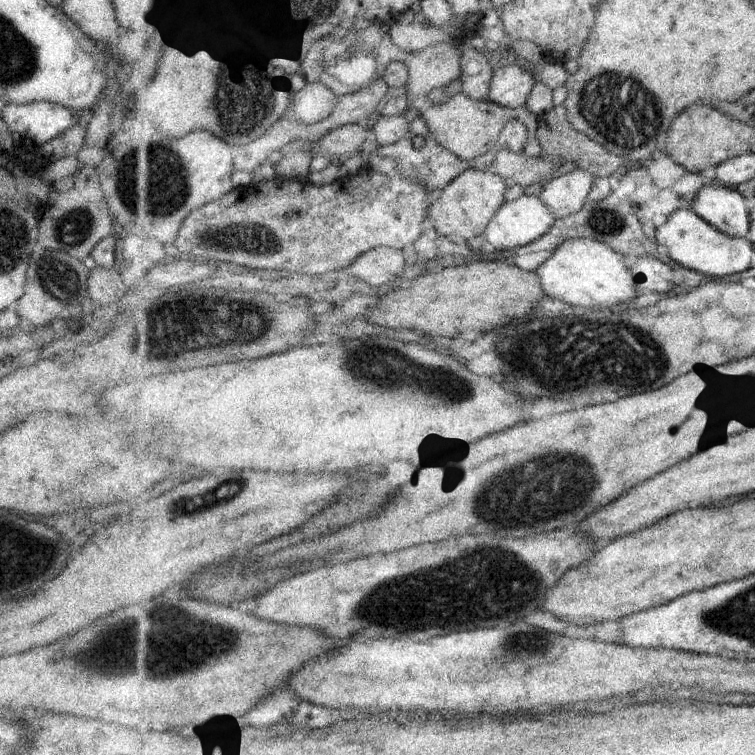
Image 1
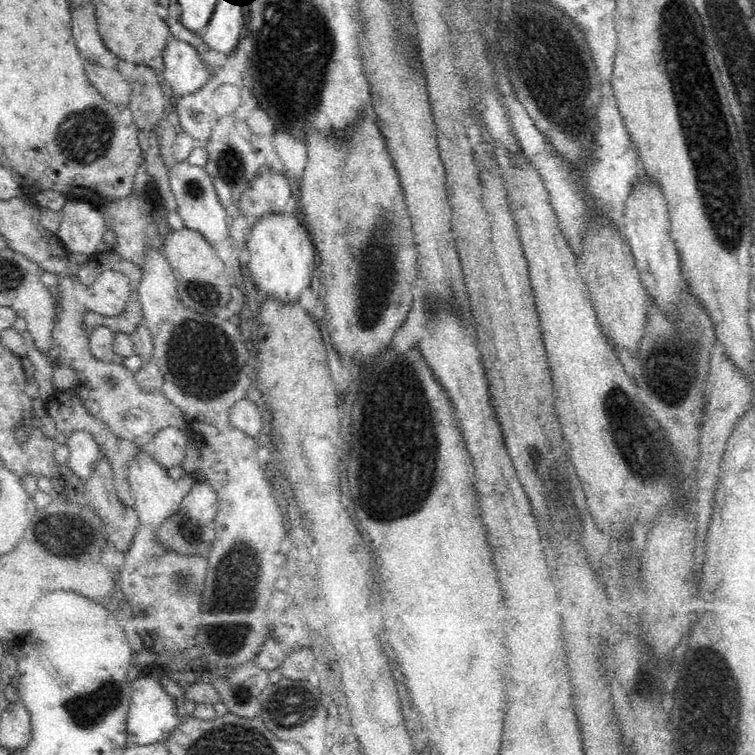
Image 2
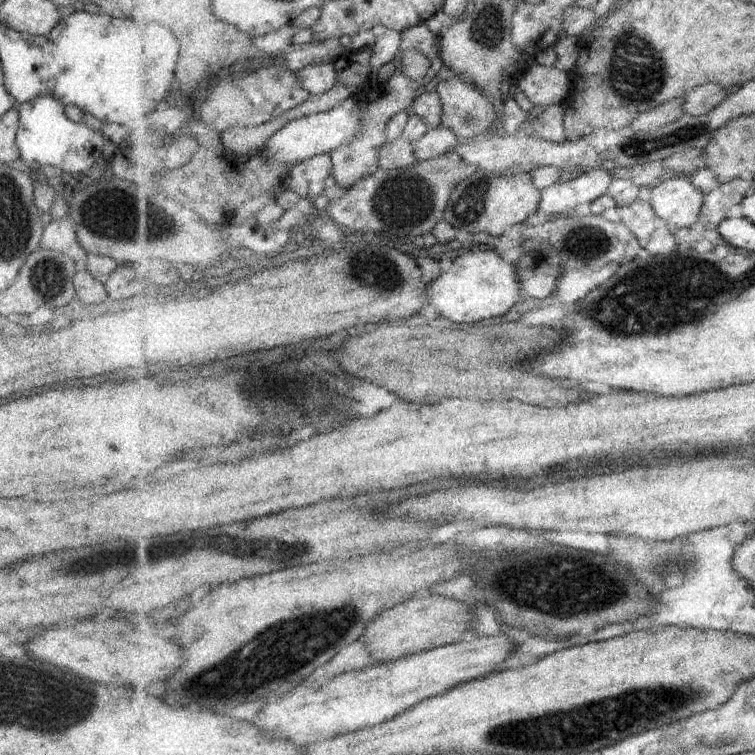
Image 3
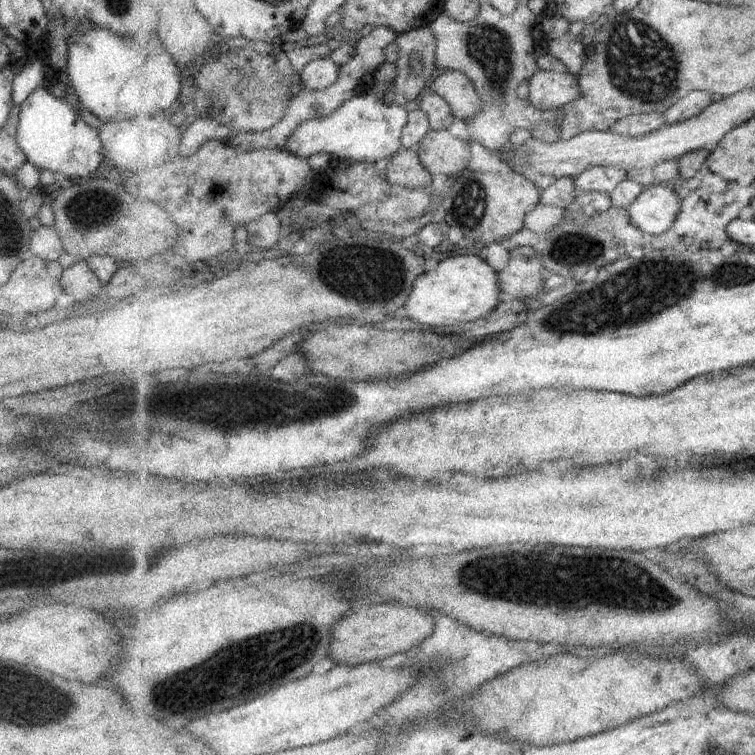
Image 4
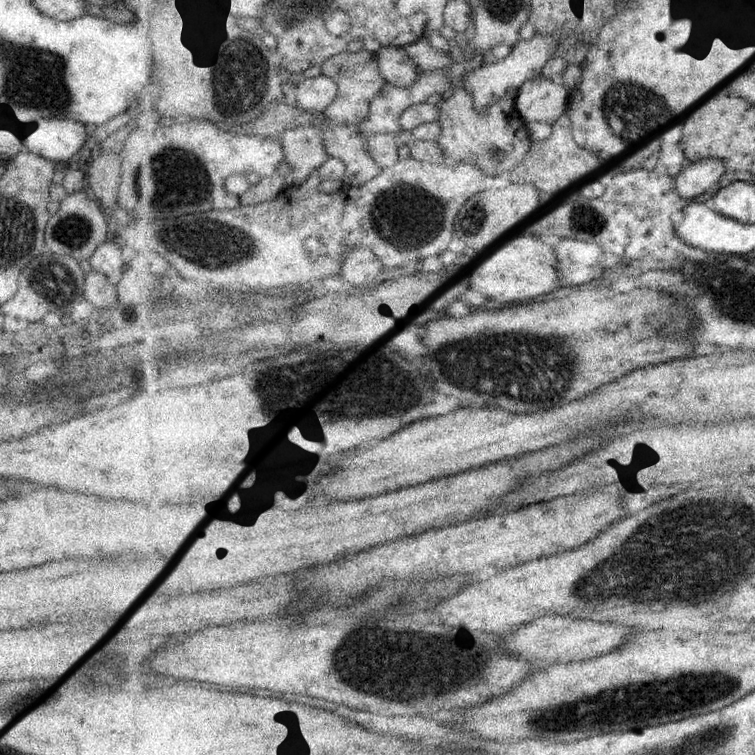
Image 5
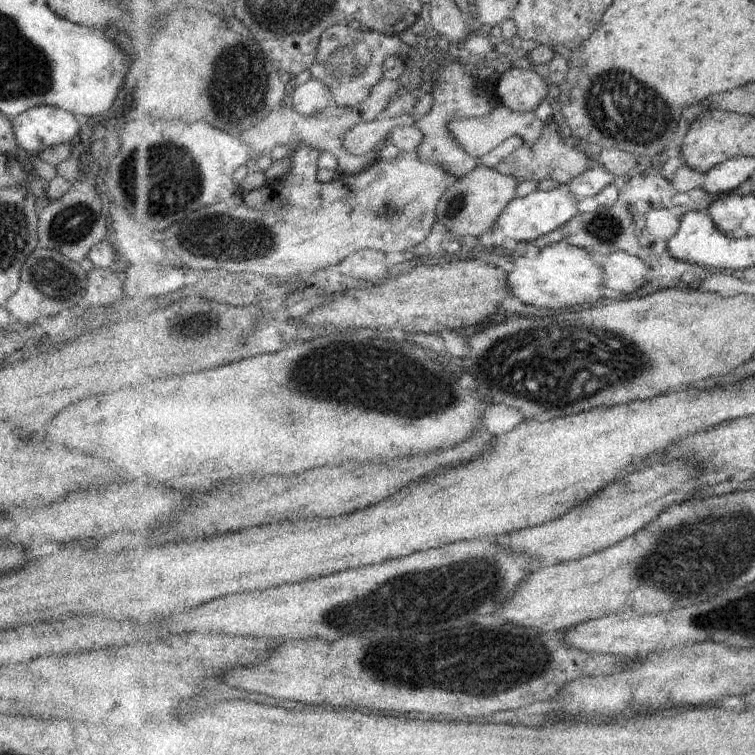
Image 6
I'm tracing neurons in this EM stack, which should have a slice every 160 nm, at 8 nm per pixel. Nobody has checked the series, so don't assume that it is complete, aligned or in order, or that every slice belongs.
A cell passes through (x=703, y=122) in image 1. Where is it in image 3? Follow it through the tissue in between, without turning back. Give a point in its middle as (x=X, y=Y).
(x=750, y=144)

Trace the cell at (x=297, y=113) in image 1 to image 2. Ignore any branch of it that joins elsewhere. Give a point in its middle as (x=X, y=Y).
(x=84, y=451)

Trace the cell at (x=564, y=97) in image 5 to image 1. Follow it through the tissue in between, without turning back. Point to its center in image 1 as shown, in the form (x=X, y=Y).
(x=512, y=86)

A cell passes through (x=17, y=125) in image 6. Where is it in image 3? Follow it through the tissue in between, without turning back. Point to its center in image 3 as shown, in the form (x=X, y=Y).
(x=44, y=138)

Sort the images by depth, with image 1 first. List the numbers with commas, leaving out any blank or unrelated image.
1, 6, 5, 2, 3, 4

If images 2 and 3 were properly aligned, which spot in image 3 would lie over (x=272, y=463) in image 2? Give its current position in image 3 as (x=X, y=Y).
(x=296, y=269)

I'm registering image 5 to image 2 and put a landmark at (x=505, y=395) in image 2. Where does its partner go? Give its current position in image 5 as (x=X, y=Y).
(x=349, y=497)

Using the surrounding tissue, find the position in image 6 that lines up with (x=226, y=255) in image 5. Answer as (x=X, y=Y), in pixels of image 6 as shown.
(x=220, y=248)

